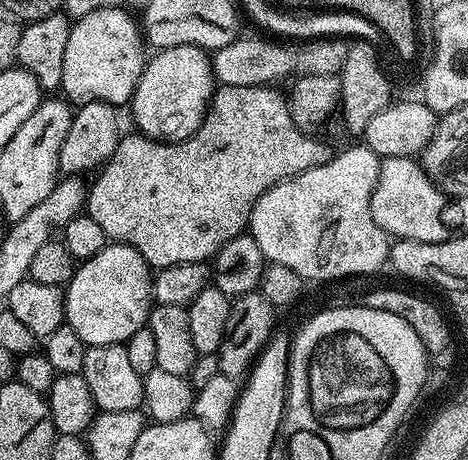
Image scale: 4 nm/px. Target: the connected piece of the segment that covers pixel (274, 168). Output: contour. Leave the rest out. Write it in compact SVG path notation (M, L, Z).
M220 85L214 91L213 99L209 101L209 108L205 111L205 117L199 126L199 130L195 135L188 136L186 140L162 142L160 140L151 140L149 137L140 134L132 134L133 136L129 136L129 134L122 135L121 141L115 146L115 154L111 154L108 162L96 173L96 176L98 175L97 182L88 185L87 215L95 218L95 222L99 222L103 234L110 241L126 244L135 250L139 250L142 258L149 263L150 269L156 270L167 266L175 266L179 262L212 261L218 250L228 240L242 235L248 229L255 202L268 188L275 186L281 180L288 180L298 176L301 172L311 170L315 166L323 166L323 162L327 162L331 155L331 149L327 145L320 144L319 141L309 136L311 134L308 131L298 128L296 122L291 118L286 99L273 91L275 90L267 86L252 88L251 86Z

